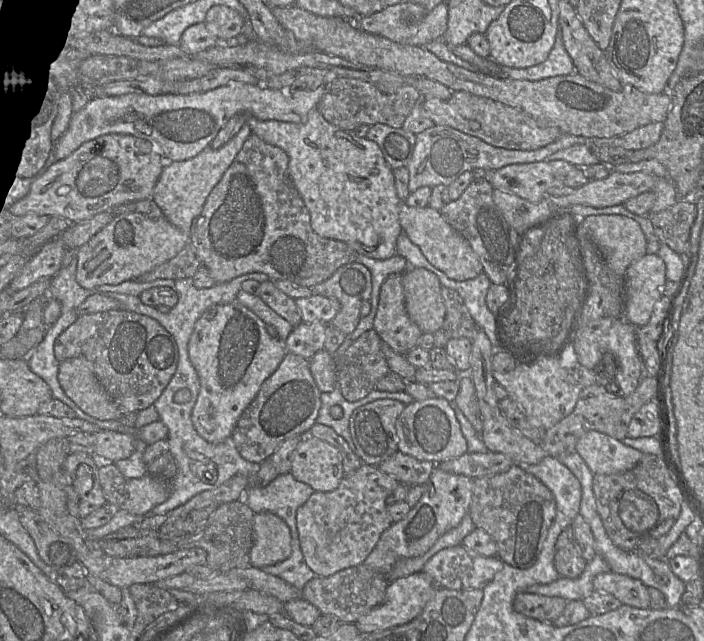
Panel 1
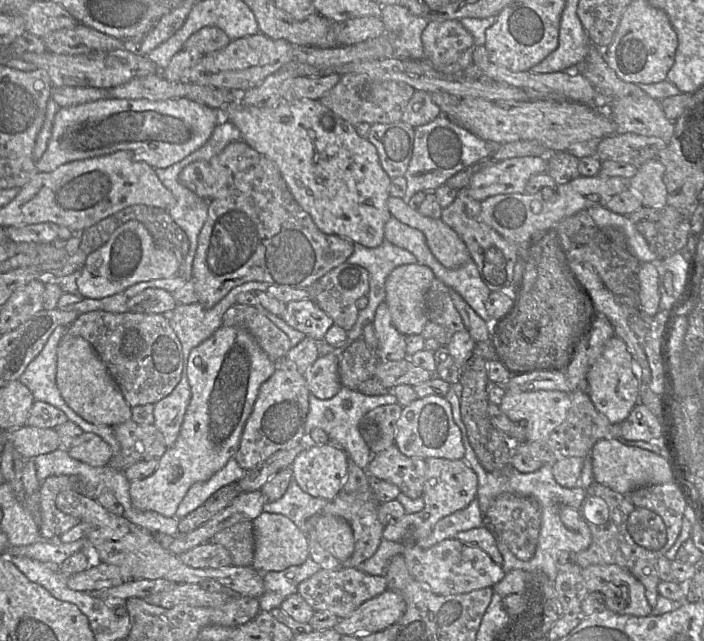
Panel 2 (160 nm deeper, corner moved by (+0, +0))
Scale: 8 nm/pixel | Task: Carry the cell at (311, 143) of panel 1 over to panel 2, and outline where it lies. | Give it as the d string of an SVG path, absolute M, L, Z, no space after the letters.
M241 93L237 94L238 96L223 110L223 116L239 129L241 133L241 141L249 145L262 157L265 157L275 163L293 198L297 204L310 215L318 229L325 234L337 235L350 240L354 244L360 244L367 248L375 248L382 244L382 242L385 240L385 224L391 218L391 214L387 206L387 200L390 196L389 188L391 184L391 178L381 167L377 150L374 145L371 144L367 139L359 137L353 125L341 119L333 111L321 104L319 100L282 102L274 107L259 108L242 105L238 101Z

